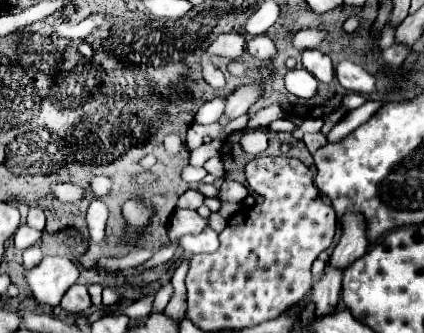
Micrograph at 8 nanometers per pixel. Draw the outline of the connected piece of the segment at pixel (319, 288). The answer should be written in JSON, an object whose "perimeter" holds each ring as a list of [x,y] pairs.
{"perimeter":[[[326,261],[324,271],[314,277],[312,283],[312,299],[316,303],[316,315],[318,313],[330,313],[340,295],[340,281],[342,281],[342,269],[336,269],[330,261]]]}

